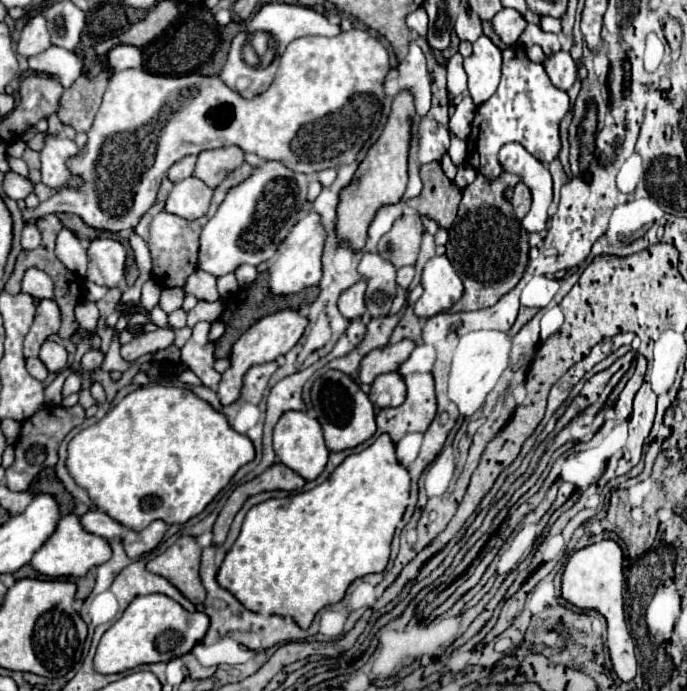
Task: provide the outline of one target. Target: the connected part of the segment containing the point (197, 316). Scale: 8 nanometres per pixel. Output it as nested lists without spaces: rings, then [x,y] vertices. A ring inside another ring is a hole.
[[[222,298],[216,300],[216,302],[204,302],[204,300],[200,300],[200,302],[188,312],[188,326],[192,328],[192,326],[194,326],[196,322],[200,322],[200,320],[214,322],[214,320],[220,318],[222,310],[224,310],[224,300],[222,300]]]

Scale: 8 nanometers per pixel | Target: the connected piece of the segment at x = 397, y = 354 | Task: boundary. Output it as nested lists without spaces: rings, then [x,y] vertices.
[[[402,340],[402,342],[396,342],[396,344],[388,344],[384,348],[372,350],[362,360],[360,380],[364,384],[372,384],[376,380],[376,376],[388,374],[388,372],[396,372],[400,368],[400,364],[410,358],[410,354],[412,354],[414,348],[416,348],[414,342]]]

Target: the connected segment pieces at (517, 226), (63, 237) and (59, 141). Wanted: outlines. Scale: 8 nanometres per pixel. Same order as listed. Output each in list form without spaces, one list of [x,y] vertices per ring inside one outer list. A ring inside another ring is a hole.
[[[504,172],[502,178],[492,184],[488,184],[478,174],[476,180],[464,188],[458,218],[448,230],[450,238],[446,244],[446,256],[464,282],[464,294],[450,308],[450,312],[482,310],[494,306],[520,282],[528,266],[528,232],[516,218],[510,202],[506,202],[502,196],[506,186],[516,186],[518,182],[520,176],[508,172]]]
[[[62,228],[56,236],[56,256],[58,256],[58,260],[64,262],[64,266],[70,272],[74,272],[78,276],[86,274],[88,258],[86,258],[84,242],[68,228]]]
[[[48,136],[44,148],[40,150],[42,182],[54,190],[60,190],[62,186],[82,188],[82,178],[72,174],[68,168],[68,160],[78,152],[80,148],[74,144],[74,140],[62,136]]]

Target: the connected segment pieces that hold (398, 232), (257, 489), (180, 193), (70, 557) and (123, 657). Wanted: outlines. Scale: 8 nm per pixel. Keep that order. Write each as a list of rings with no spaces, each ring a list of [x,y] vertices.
[[[418,214],[402,216],[394,222],[392,230],[380,238],[378,254],[396,270],[402,266],[414,266],[420,252],[422,234],[424,228]]]
[[[274,464],[270,466],[264,474],[256,476],[254,480],[238,486],[226,506],[222,508],[222,514],[218,514],[216,518],[216,524],[214,524],[214,544],[222,544],[226,534],[228,534],[228,528],[232,524],[232,518],[238,514],[240,506],[254,494],[260,494],[260,492],[266,492],[266,490],[286,490],[286,492],[292,492],[292,490],[300,490],[302,486],[306,484],[306,480],[302,476],[298,476],[294,470],[290,470],[288,466],[284,464]]]
[[[190,176],[174,184],[166,200],[166,212],[182,216],[186,220],[196,220],[206,214],[210,200],[212,200],[212,190],[202,180]]]
[[[68,514],[68,516],[60,518],[58,530],[46,542],[46,546],[42,546],[42,550],[38,550],[38,554],[34,554],[30,564],[34,570],[38,570],[40,574],[50,576],[50,578],[60,578],[60,576],[80,578],[80,576],[86,576],[86,572],[90,568],[96,568],[96,566],[108,562],[110,554],[112,554],[112,550],[110,550],[110,544],[106,538],[86,532],[80,524],[80,518],[76,514]]]
[[[164,594],[138,596],[100,638],[94,656],[94,670],[100,674],[118,674],[140,664],[168,662],[184,656],[204,638],[208,626],[210,618],[204,612],[186,612],[178,602]]]

